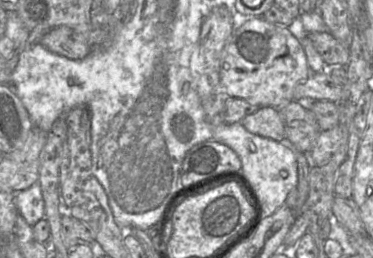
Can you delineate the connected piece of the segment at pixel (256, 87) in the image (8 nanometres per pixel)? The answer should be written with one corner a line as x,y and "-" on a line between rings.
261,16
245,20
226,43
221,60
222,91
262,107
279,108
294,99
296,86
312,72
300,40
288,27
273,24

